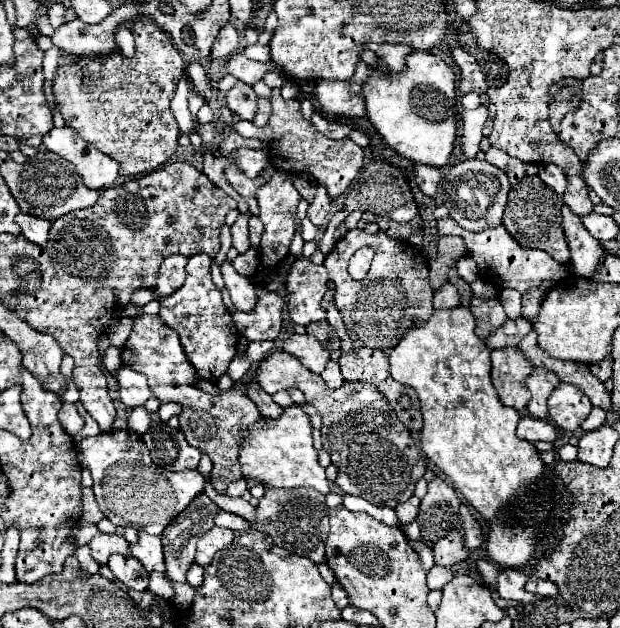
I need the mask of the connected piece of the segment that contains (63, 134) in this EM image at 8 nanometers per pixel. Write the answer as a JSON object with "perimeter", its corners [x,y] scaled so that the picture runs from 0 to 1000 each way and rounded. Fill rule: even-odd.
{"perimeter":[[[85,202],[69,215],[69,228],[76,240],[85,240],[108,256],[121,260],[124,275],[134,282],[134,291],[147,301],[173,301],[182,298],[192,282],[192,260],[182,250],[163,244],[144,225],[134,225],[127,212],[115,202]]]}

